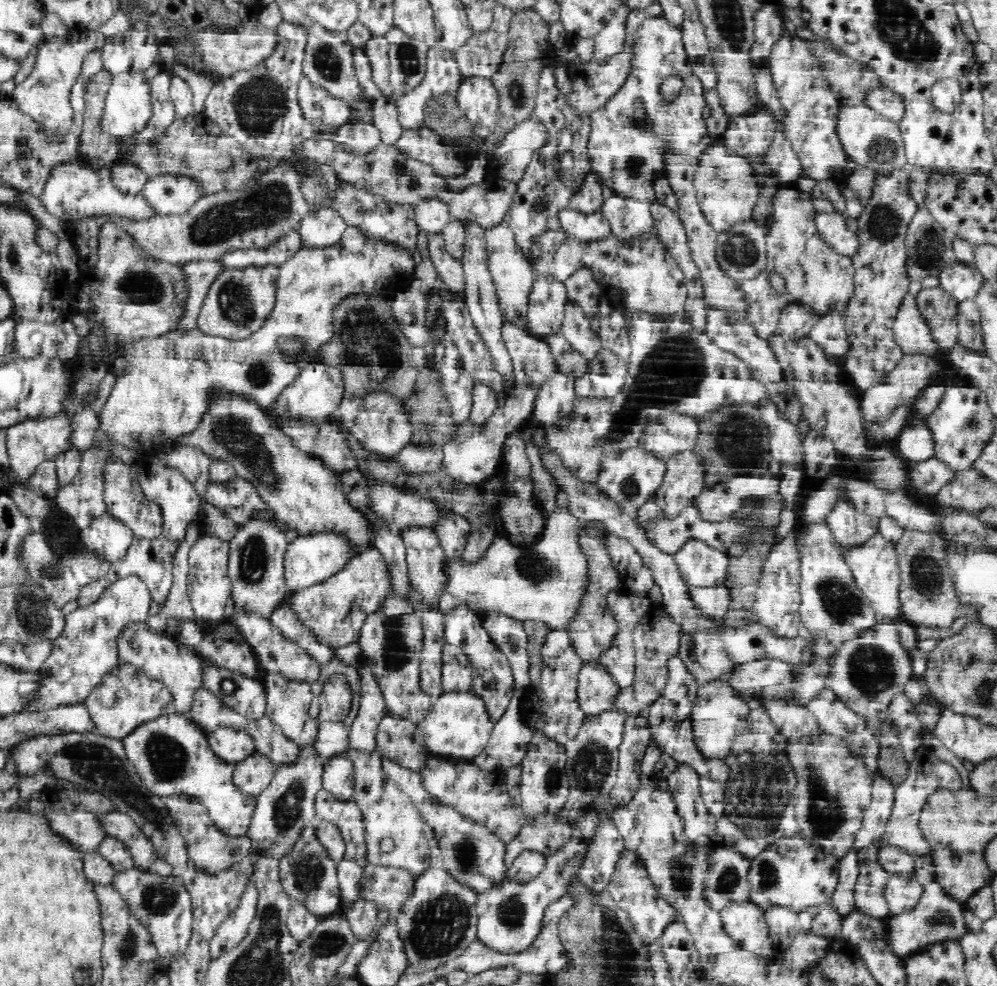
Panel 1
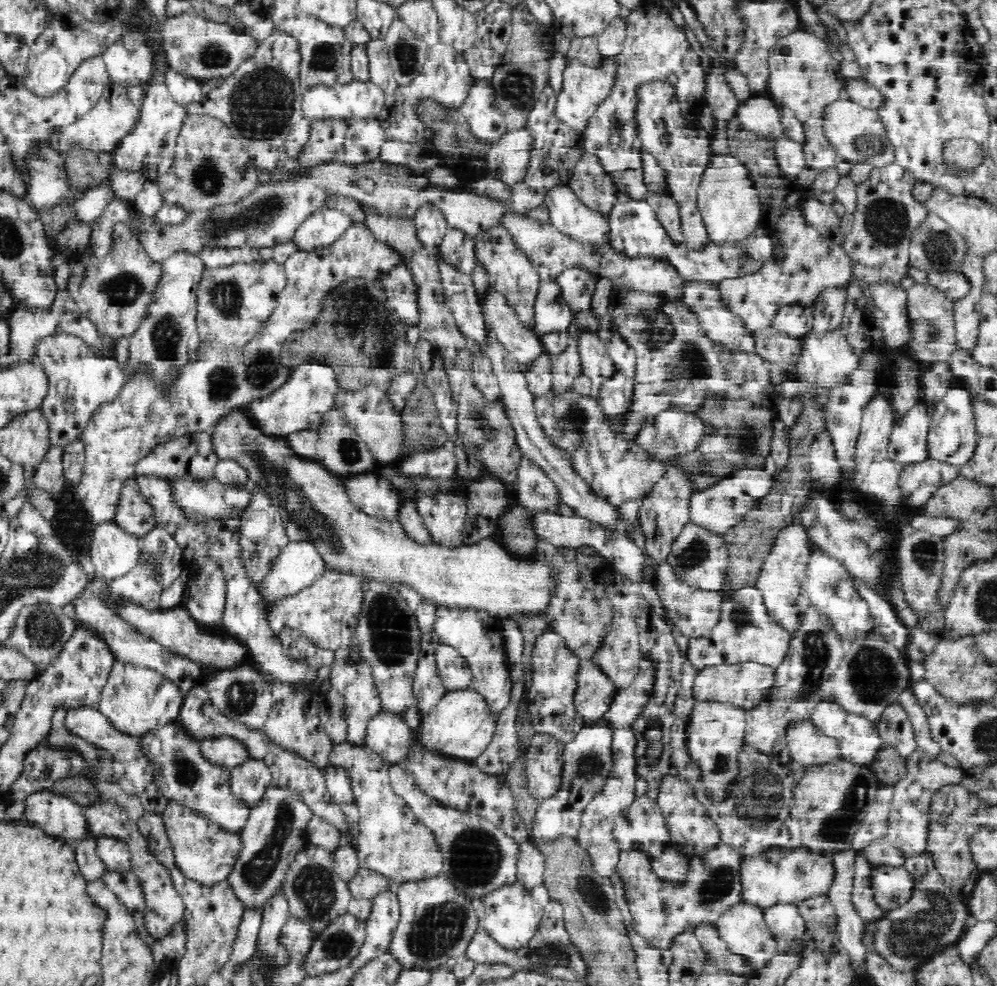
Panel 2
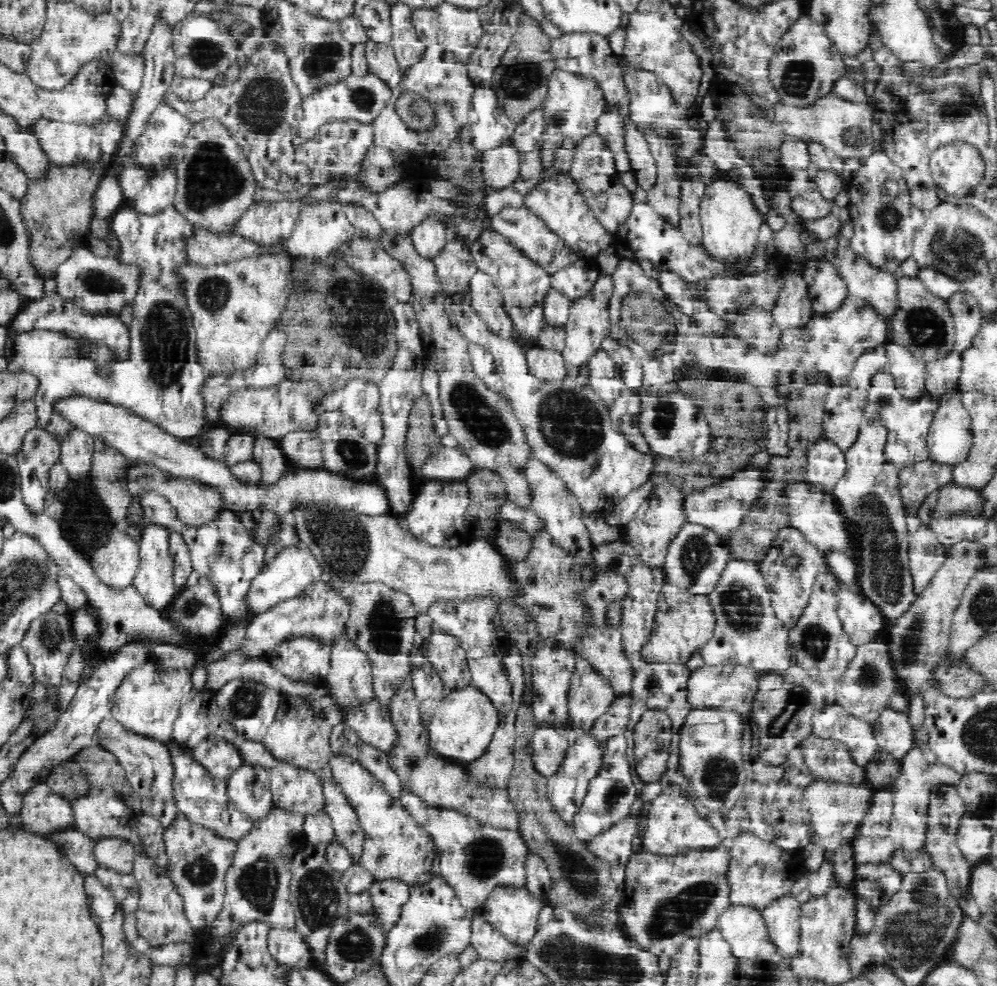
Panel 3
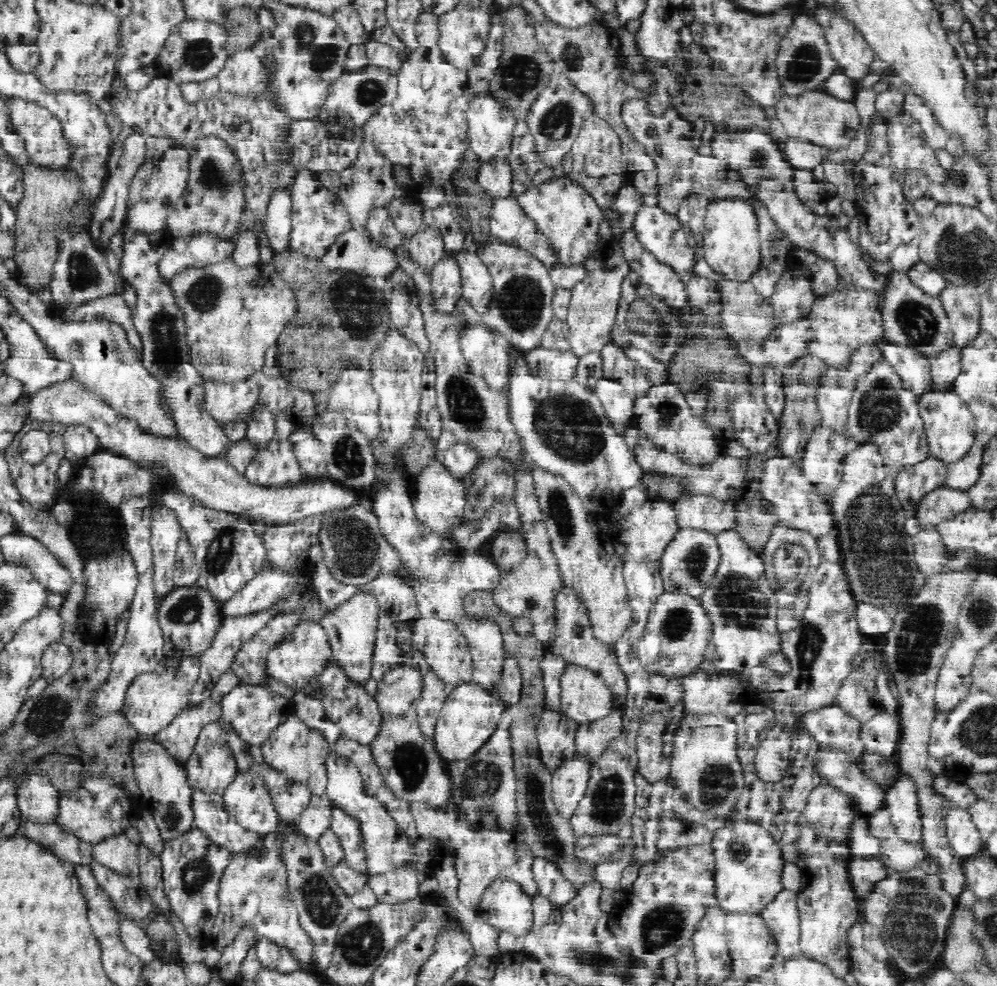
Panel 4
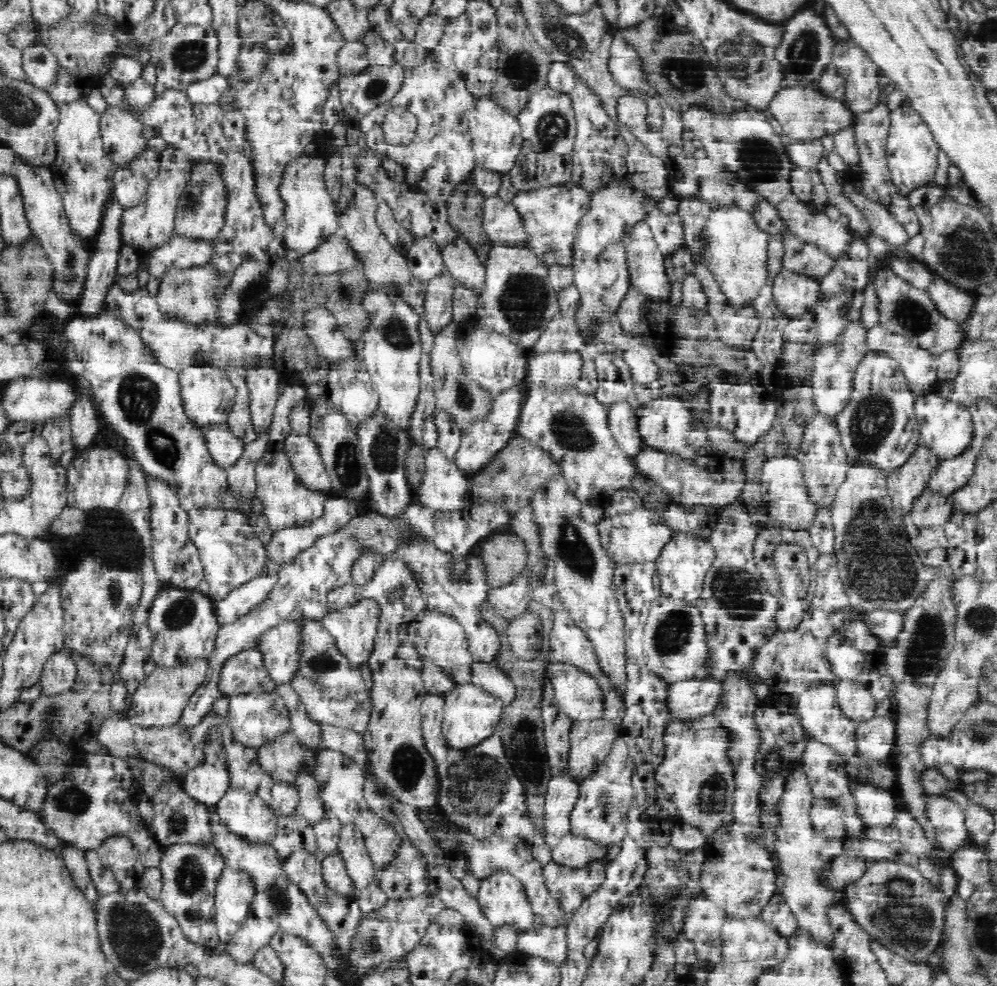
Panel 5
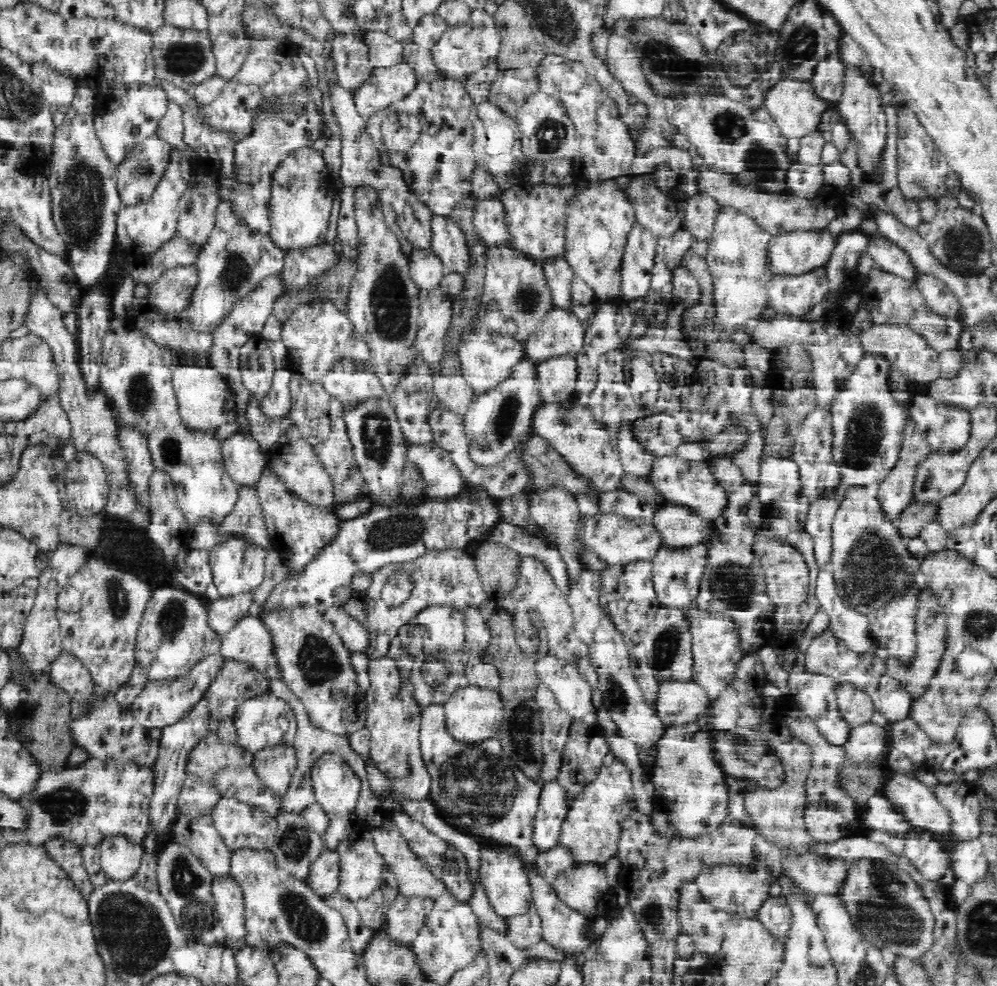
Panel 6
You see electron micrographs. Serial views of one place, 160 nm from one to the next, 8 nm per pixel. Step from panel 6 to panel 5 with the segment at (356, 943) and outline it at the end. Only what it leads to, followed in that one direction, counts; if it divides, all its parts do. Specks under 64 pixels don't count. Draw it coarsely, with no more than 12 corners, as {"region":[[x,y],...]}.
{"region":[[295,812],[277,817],[281,870],[348,954],[364,916],[355,896],[324,884],[326,854]]}

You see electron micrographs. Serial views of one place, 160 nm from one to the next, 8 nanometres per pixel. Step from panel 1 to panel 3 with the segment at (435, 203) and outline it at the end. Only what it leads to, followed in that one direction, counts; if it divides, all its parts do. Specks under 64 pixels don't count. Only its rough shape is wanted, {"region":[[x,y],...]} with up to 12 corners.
{"region":[[434,215],[414,226],[409,236],[418,255],[430,261],[449,239]]}

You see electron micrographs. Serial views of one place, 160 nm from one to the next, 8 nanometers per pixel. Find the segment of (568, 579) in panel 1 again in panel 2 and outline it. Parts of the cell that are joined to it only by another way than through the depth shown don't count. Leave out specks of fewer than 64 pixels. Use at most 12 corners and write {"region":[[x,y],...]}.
{"region":[[241,409],[212,432],[325,570],[436,606],[544,615],[541,560],[414,541]]}

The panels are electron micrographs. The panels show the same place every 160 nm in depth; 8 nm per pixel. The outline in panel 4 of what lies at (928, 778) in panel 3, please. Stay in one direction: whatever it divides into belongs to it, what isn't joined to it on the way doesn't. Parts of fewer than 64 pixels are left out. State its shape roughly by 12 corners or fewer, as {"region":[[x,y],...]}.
{"region":[[901,775],[886,789],[897,837],[921,844],[915,784]]}

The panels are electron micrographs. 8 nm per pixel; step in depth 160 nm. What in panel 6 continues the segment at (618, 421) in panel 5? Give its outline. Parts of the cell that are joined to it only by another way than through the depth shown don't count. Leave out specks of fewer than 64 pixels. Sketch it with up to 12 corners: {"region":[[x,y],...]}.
{"region":[[630,422],[617,447],[625,473],[650,477],[656,457],[636,444]]}

